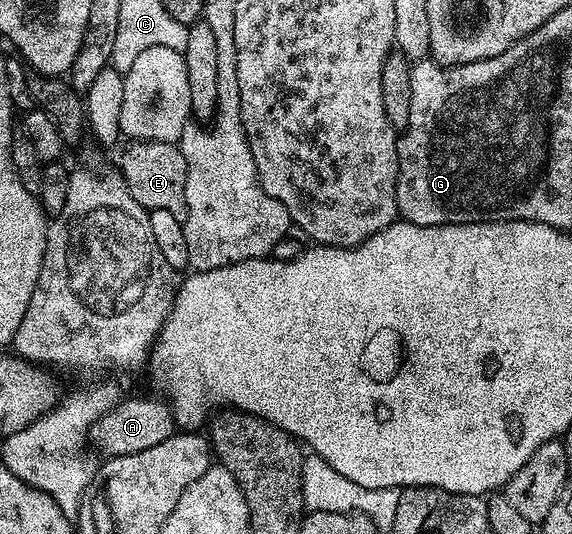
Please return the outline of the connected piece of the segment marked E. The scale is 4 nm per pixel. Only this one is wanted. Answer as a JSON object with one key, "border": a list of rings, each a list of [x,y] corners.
{"border":[[[133,140],[120,157],[118,172],[124,178],[124,185],[138,199],[138,203],[149,211],[170,211],[174,219],[184,221],[188,218],[186,203],[186,183],[188,182],[189,158],[182,155],[179,144],[171,141]]]}

